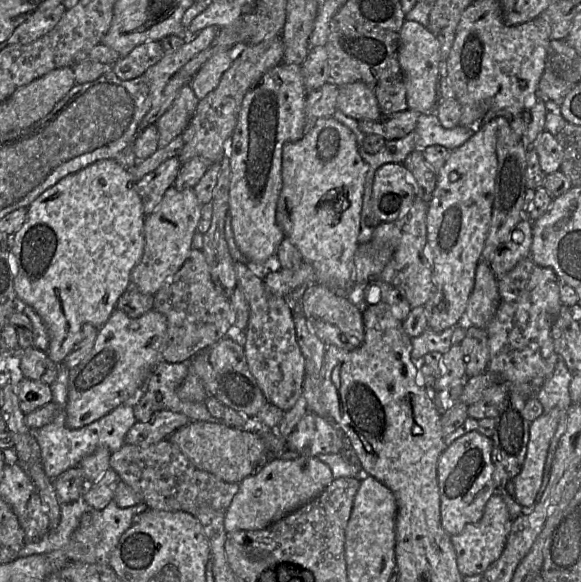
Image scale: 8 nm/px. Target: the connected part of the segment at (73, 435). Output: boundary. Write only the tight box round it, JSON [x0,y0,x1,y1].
[31,364,139,481]

